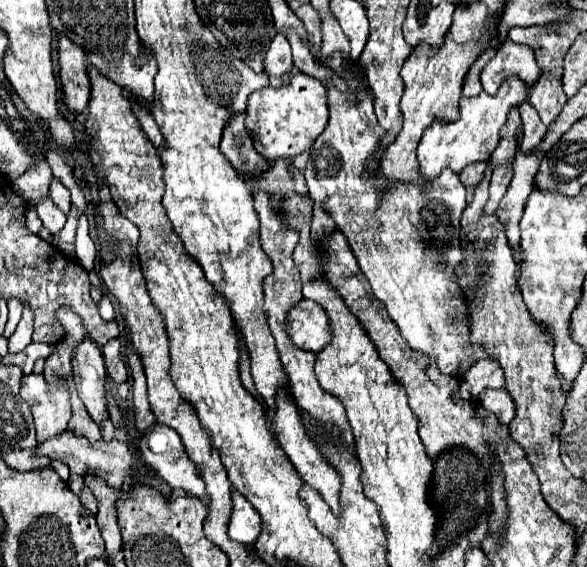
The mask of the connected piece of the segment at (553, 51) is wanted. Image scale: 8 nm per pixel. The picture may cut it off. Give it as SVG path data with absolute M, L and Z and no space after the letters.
M562 23L562 25L536 25L536 27L512 27L508 31L508 37L516 43L526 43L532 51L534 51L534 59L536 59L536 65L540 69L540 77L538 81L534 83L532 87L532 93L530 93L530 103L536 107L536 111L540 113L544 125L550 125L562 111L564 103L566 103L566 95L562 91L562 63L564 63L564 55L568 53L570 49L570 39L568 39L568 25Z

